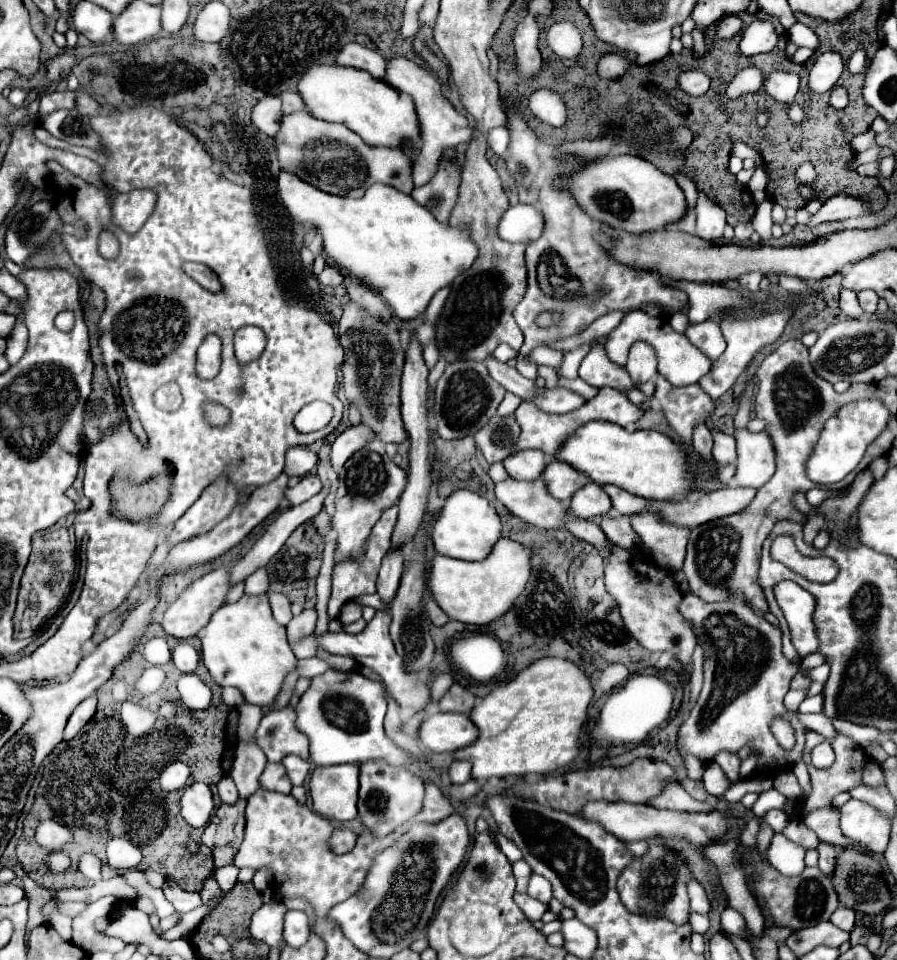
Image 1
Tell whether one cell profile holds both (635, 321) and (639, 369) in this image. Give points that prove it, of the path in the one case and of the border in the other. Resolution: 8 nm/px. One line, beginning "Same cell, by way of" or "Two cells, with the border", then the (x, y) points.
Two cells, with the border (625, 367), (633, 343), (643, 340), (650, 344), (650, 346), (653, 346), (656, 351), (658, 360), (657, 373)

